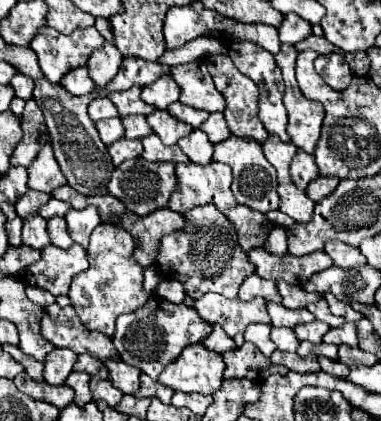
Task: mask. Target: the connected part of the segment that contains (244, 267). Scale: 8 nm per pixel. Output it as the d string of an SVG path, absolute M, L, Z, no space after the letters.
M201 206L195 208L191 212L185 214L187 216L187 230L183 234L169 234L167 238L163 238L161 242L161 250L159 250L159 262L157 266L161 268L161 272L167 278L175 278L183 284L185 294L191 298L201 298L205 292L217 292L225 298L237 298L239 286L241 282L255 274L255 266L249 262L249 256L241 250L241 246L237 244L237 234L235 228L231 226L231 222L227 222L227 218L223 218L223 214L219 214L213 206Z

